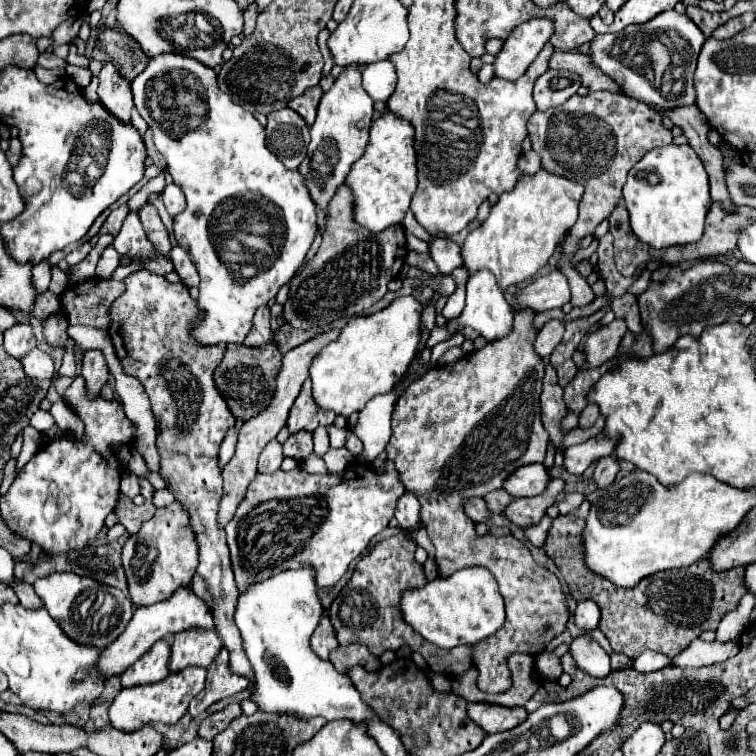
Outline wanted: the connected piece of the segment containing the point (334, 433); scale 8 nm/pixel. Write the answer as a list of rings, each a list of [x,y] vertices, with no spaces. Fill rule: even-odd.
[[[333,423],[327,425],[329,437],[331,437],[331,447],[345,447],[345,437],[347,437],[347,429],[339,429]]]

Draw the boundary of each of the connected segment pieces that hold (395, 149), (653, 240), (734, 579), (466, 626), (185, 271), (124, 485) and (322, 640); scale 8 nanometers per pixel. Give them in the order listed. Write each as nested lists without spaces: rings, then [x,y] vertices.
[[[387,109],[377,121],[373,121],[369,145],[355,167],[351,167],[345,183],[353,189],[355,219],[363,223],[363,227],[367,227],[369,231],[383,231],[391,225],[401,223],[419,185],[413,125]]]
[[[667,145],[649,151],[629,171],[623,187],[633,233],[655,249],[701,239],[711,207],[709,175],[689,145]]]
[[[583,503],[569,515],[559,515],[549,531],[545,551],[559,567],[569,593],[575,601],[591,599],[601,609],[599,629],[609,639],[613,651],[625,653],[635,659],[645,649],[675,657],[689,647],[701,631],[715,631],[723,615],[735,609],[741,597],[747,593],[745,567],[733,567],[729,571],[713,571],[711,561],[699,559],[683,569],[669,569],[641,579],[635,587],[615,587],[609,579],[593,573],[583,557],[583,527],[589,515],[591,503]]]
[[[467,567],[451,577],[437,577],[421,589],[405,591],[401,599],[403,619],[427,641],[443,649],[457,645],[475,645],[493,635],[505,623],[505,601],[495,577],[483,567]]]
[[[175,245],[173,251],[171,251],[171,261],[175,265],[175,271],[179,273],[179,277],[183,279],[183,283],[187,287],[197,287],[199,285],[199,273],[197,273],[187,249]]]
[[[129,471],[123,473],[123,477],[121,477],[120,491],[131,499],[137,496],[140,493],[137,475]]]
[[[327,617],[321,619],[319,627],[315,629],[313,637],[311,637],[311,649],[321,657],[321,659],[329,659],[329,653],[337,647],[337,639],[333,633],[333,627],[329,623]]]

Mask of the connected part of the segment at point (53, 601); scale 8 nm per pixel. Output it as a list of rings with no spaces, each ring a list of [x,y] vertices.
[[[53,573],[49,577],[37,579],[33,587],[35,587],[35,593],[41,597],[41,601],[45,603],[45,609],[49,611],[49,615],[61,623],[63,631],[67,631],[71,639],[79,643],[103,645],[103,647],[113,641],[113,639],[101,639],[101,637],[87,635],[79,629],[77,623],[71,621],[75,599],[87,589],[85,577],[75,575],[75,573]]]

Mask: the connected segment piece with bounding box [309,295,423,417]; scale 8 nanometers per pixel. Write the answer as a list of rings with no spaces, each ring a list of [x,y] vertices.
[[[403,295],[373,315],[349,319],[339,339],[329,343],[311,363],[313,397],[319,407],[349,417],[361,411],[375,395],[389,393],[417,355],[423,327],[421,311],[421,301],[413,295]]]

